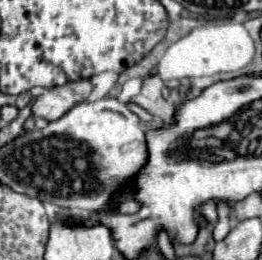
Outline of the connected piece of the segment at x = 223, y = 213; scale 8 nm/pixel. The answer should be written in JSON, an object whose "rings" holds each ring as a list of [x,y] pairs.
{"rings":[[[219,202],[217,206],[218,221],[214,223],[213,230],[213,239],[215,240],[215,242],[223,240],[230,232],[229,220],[231,220],[231,209],[227,207],[230,206],[229,203]]]}

